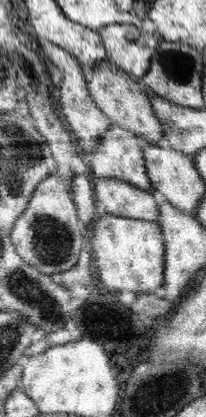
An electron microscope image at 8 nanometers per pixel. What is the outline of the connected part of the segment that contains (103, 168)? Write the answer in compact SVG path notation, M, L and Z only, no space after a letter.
M113 125L110 131L103 133L102 139L99 141L97 149L95 149L95 153L88 155L83 153L83 157L92 177L117 178L153 194L153 184L149 180L147 168L145 167L145 156L143 156L143 150L141 150L141 146L139 145L139 136L135 132Z

